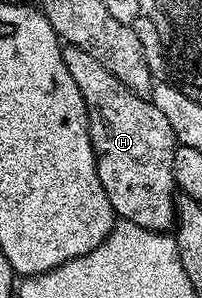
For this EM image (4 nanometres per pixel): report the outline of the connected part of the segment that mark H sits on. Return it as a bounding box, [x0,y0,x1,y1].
[62,44,179,233]

